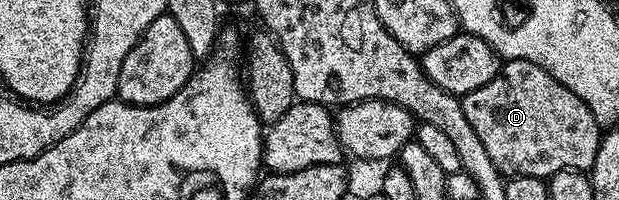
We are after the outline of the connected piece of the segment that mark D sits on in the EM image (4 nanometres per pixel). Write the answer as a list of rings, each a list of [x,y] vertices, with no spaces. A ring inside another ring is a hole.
[[[517,58],[505,61],[490,84],[482,84],[482,88],[463,95],[462,105],[466,120],[470,120],[470,128],[474,128],[490,160],[494,160],[494,168],[498,168],[505,179],[530,176],[547,180],[563,170],[591,171],[600,147],[602,127],[590,108],[586,108],[570,88],[554,80],[554,76],[538,64]]]

